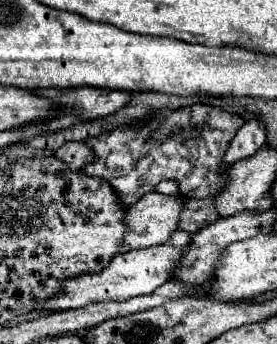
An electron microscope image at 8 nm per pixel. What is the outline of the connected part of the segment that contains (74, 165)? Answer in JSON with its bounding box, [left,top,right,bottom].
[55,142,95,170]

